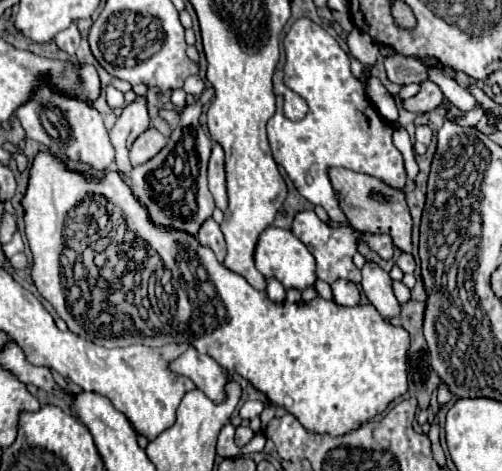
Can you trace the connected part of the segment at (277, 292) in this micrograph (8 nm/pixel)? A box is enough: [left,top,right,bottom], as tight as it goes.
[266,279,286,301]

